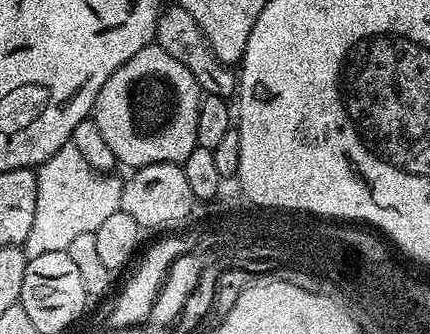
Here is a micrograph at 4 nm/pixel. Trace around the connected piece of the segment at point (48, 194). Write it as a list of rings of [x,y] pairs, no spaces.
[[[73,144],[62,146],[60,152],[56,152],[37,167],[36,173],[38,176],[36,180],[36,220],[32,220],[32,232],[28,232],[24,243],[27,259],[44,256],[44,252],[69,251],[72,240],[76,240],[76,236],[96,233],[100,224],[104,224],[104,220],[115,214],[122,205],[123,179],[121,177],[110,178],[114,176],[103,177],[99,171],[90,167],[88,160],[80,156],[80,148],[76,148]]]

